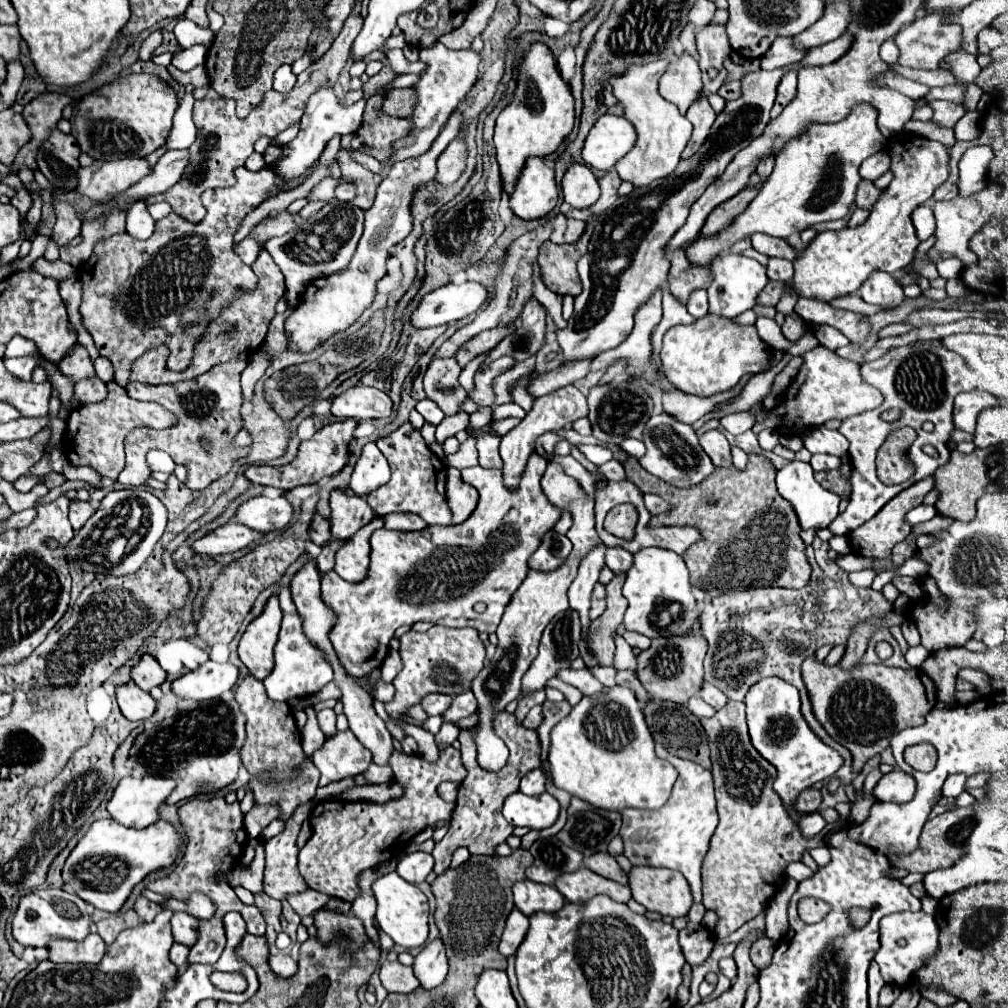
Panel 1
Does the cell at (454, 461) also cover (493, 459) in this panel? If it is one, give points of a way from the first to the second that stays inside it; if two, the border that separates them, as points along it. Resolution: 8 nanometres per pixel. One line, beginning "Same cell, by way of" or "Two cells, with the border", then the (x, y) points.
Two cells, with the border (478, 464), (478, 451), (476, 448), (477, 437), (479, 435), (486, 435), (489, 433)

